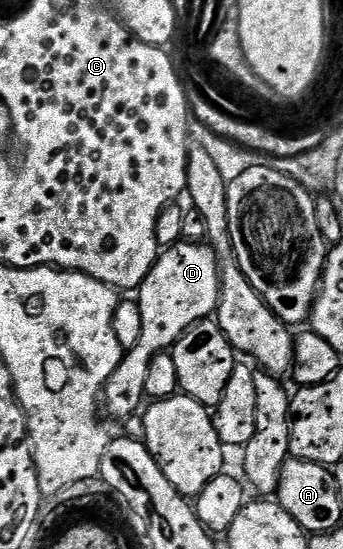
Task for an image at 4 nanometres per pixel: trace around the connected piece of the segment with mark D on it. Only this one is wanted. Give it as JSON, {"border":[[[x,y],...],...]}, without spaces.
{"border":[[[183,241],[159,254],[148,277],[136,291],[140,317],[144,317],[144,330],[140,332],[140,341],[136,341],[134,348],[123,354],[116,373],[108,377],[104,392],[105,414],[107,411],[114,419],[130,419],[143,410],[142,399],[147,398],[148,365],[152,365],[158,355],[169,352],[189,327],[211,318],[217,312],[219,297],[218,258],[205,242]]]}

